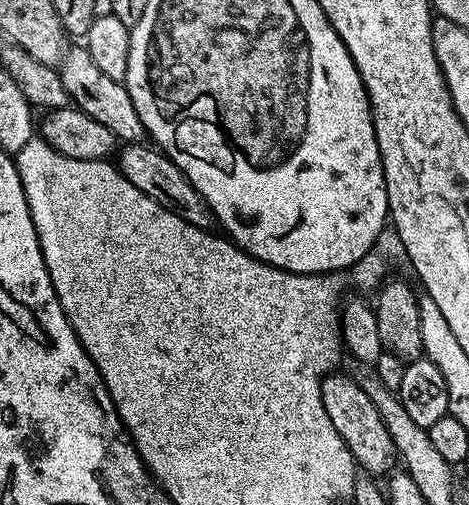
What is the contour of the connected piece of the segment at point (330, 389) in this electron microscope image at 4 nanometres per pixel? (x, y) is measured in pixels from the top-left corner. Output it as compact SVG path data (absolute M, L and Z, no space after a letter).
M348 375L333 376L326 376L321 383L323 407L327 411L327 419L331 419L331 427L335 427L335 431L339 431L339 435L345 440L345 446L351 451L354 462L366 474L388 474L393 465L392 461L395 461L395 452L391 436L388 435L387 427L383 425L375 405L352 377Z

